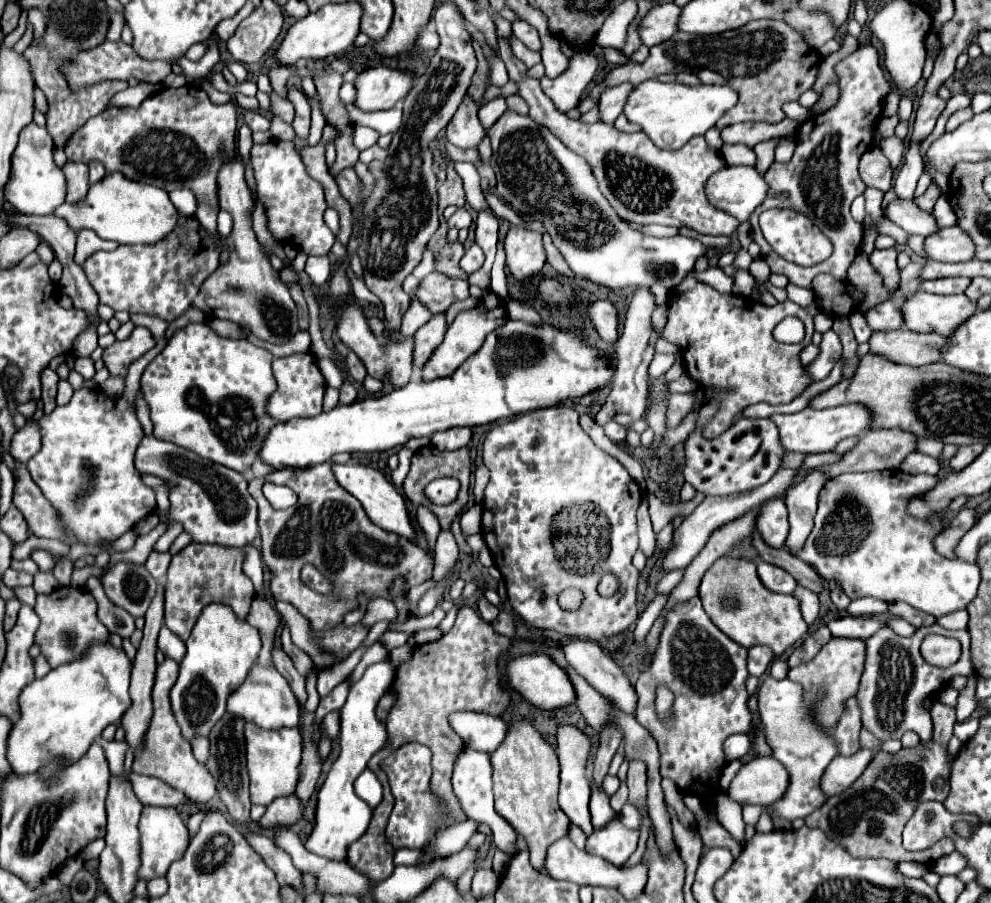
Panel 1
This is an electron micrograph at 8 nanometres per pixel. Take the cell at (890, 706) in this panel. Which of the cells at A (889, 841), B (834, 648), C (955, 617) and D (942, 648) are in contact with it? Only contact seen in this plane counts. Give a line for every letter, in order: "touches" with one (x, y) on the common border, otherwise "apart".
A: touches (932, 726)
B: touches (864, 660)
C: touches (949, 629)
D: touches (943, 636)

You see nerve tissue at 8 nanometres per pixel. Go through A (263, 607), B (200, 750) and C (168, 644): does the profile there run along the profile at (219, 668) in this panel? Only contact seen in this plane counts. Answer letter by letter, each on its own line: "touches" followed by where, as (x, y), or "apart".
A: touches (259, 636)
B: touches (199, 735)
C: touches (185, 653)

